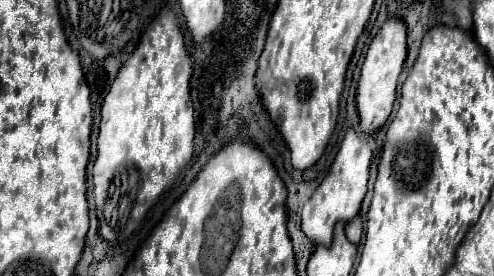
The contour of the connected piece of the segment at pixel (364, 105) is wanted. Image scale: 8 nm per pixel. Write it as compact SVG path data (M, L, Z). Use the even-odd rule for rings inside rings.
M389 17L367 49L367 55L365 55L365 61L361 67L359 87L357 87L357 111L361 115L361 127L365 131L377 131L387 121L387 117L393 109L397 79L401 75L405 55L407 55L407 35L405 33L407 33L405 23L399 17Z

